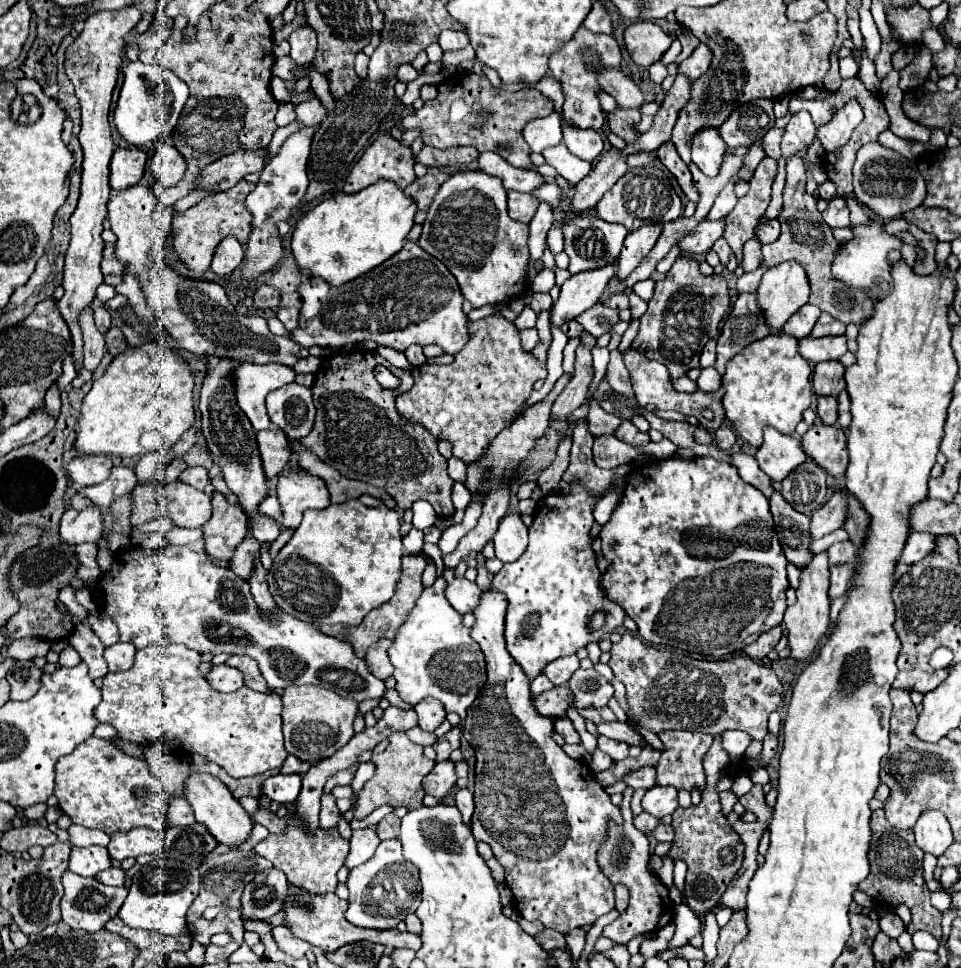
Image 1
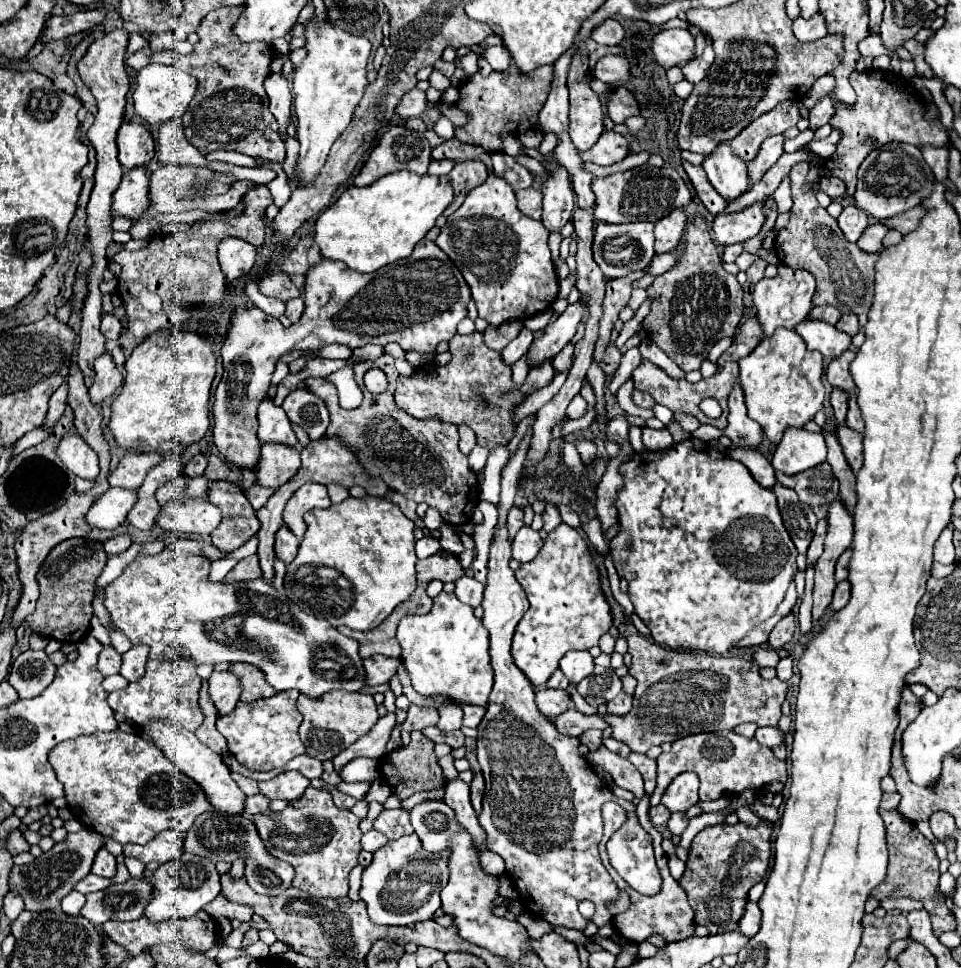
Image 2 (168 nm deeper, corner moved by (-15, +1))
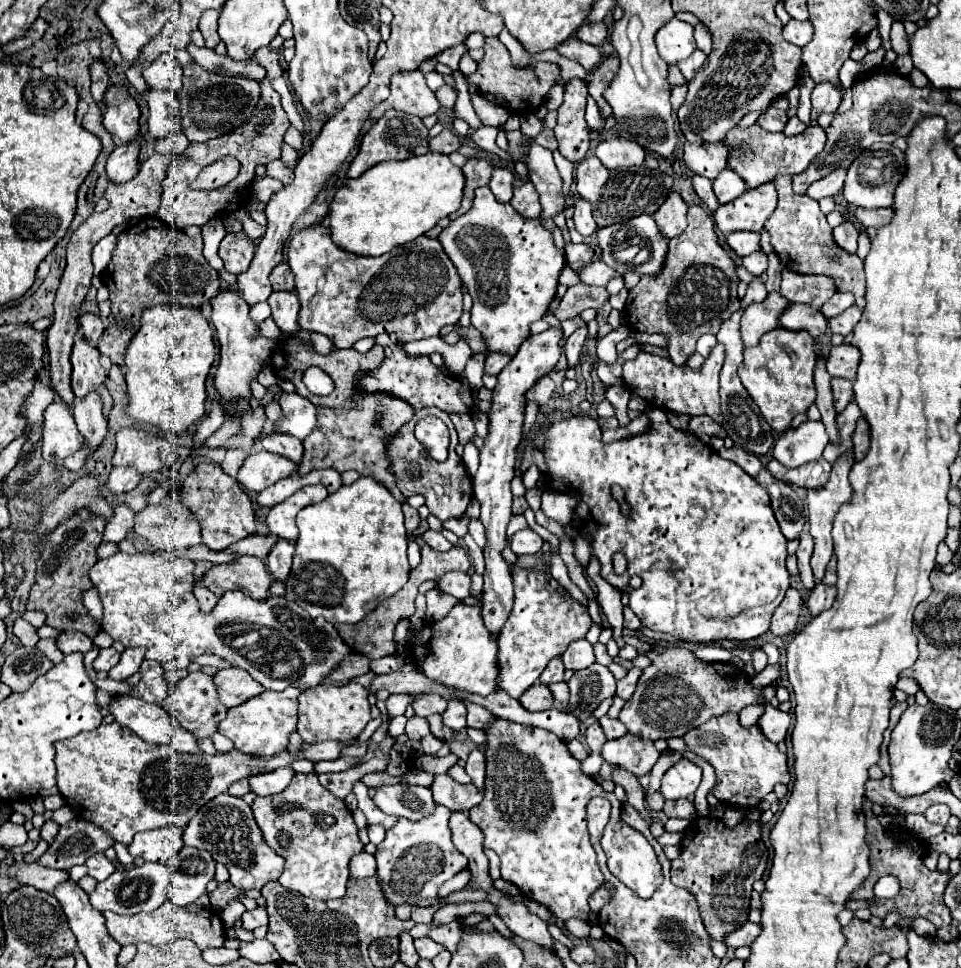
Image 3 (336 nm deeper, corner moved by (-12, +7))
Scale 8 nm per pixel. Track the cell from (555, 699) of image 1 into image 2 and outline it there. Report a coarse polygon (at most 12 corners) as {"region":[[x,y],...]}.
{"region":[[538,689],[536,707],[556,717],[570,707],[568,691]]}

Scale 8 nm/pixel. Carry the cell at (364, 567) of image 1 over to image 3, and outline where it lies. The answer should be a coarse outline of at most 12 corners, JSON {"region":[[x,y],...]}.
{"region":[[359,477],[297,515],[285,595],[359,623],[409,579],[401,503]]}

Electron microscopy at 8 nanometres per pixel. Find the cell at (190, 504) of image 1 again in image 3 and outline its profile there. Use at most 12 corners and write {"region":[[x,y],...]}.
{"region":[[161,501],[135,515],[147,551],[201,543],[199,519]]}

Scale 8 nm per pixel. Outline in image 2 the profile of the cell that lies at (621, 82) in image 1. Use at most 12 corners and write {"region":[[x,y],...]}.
{"region":[[604,55],[594,73],[602,83],[614,85],[630,79],[622,55]]}

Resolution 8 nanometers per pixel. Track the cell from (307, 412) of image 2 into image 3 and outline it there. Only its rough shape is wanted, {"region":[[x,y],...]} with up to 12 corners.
{"region":[[283,393],[275,433],[305,439],[315,429],[317,407],[297,393]]}

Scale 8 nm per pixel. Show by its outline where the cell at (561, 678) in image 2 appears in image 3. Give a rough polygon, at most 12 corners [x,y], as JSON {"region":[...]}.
{"region":[[561,657],[549,661],[539,681],[543,685],[563,681]]}

